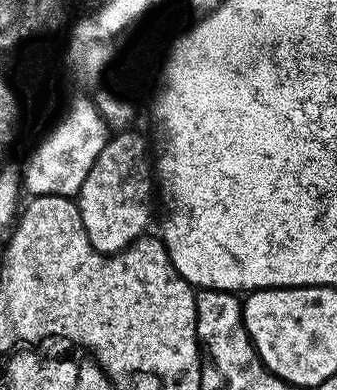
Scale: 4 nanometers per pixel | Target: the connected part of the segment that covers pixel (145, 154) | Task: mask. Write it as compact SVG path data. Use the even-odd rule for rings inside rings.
M121 131L118 135L110 136L109 140L106 141L103 151L99 151L99 155L95 159L95 163L91 167L91 171L87 171L87 179L83 179L80 191L77 192L75 198L79 211L81 212L81 218L83 219L83 227L87 231L87 239L91 239L91 247L95 247L95 251L100 253L120 253L122 249L128 249L138 237L142 236L146 232L145 229L149 225L149 220L153 217L153 209L155 213L155 169L151 164L151 149L145 146L145 141L137 133L125 133L129 131Z

